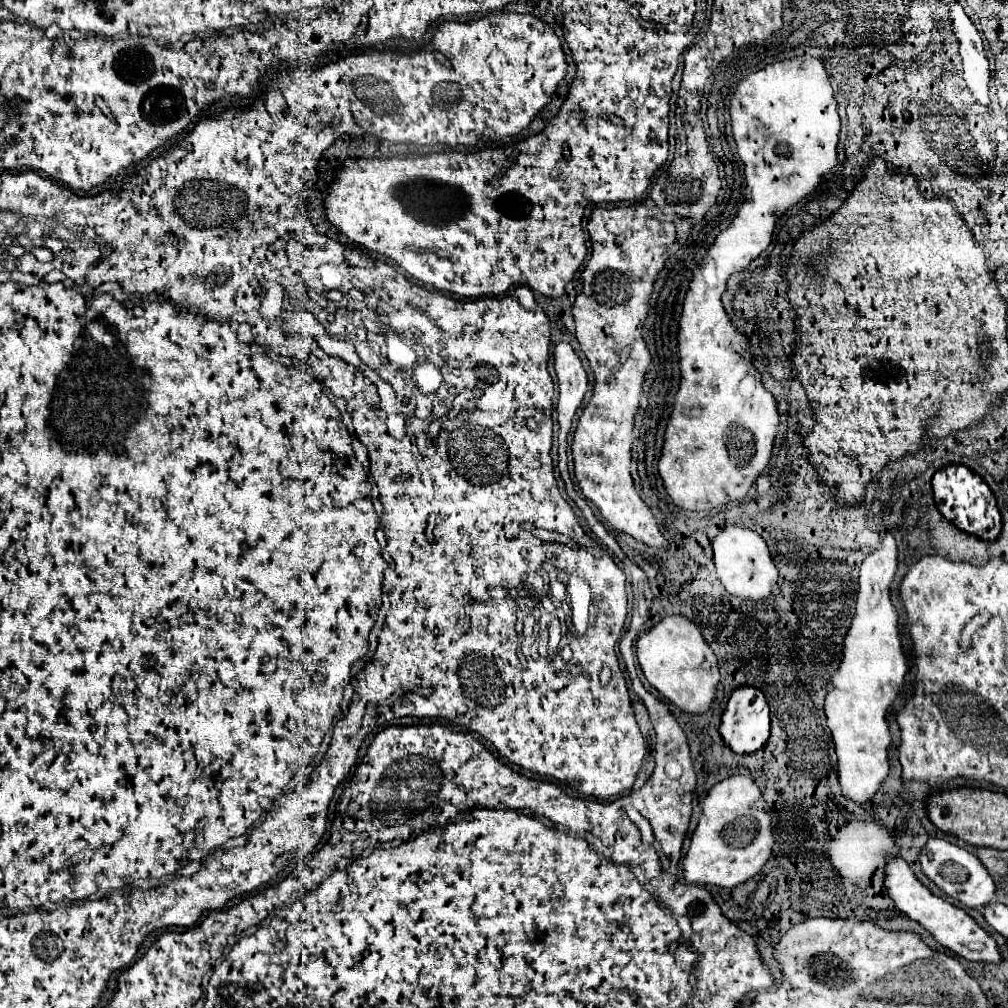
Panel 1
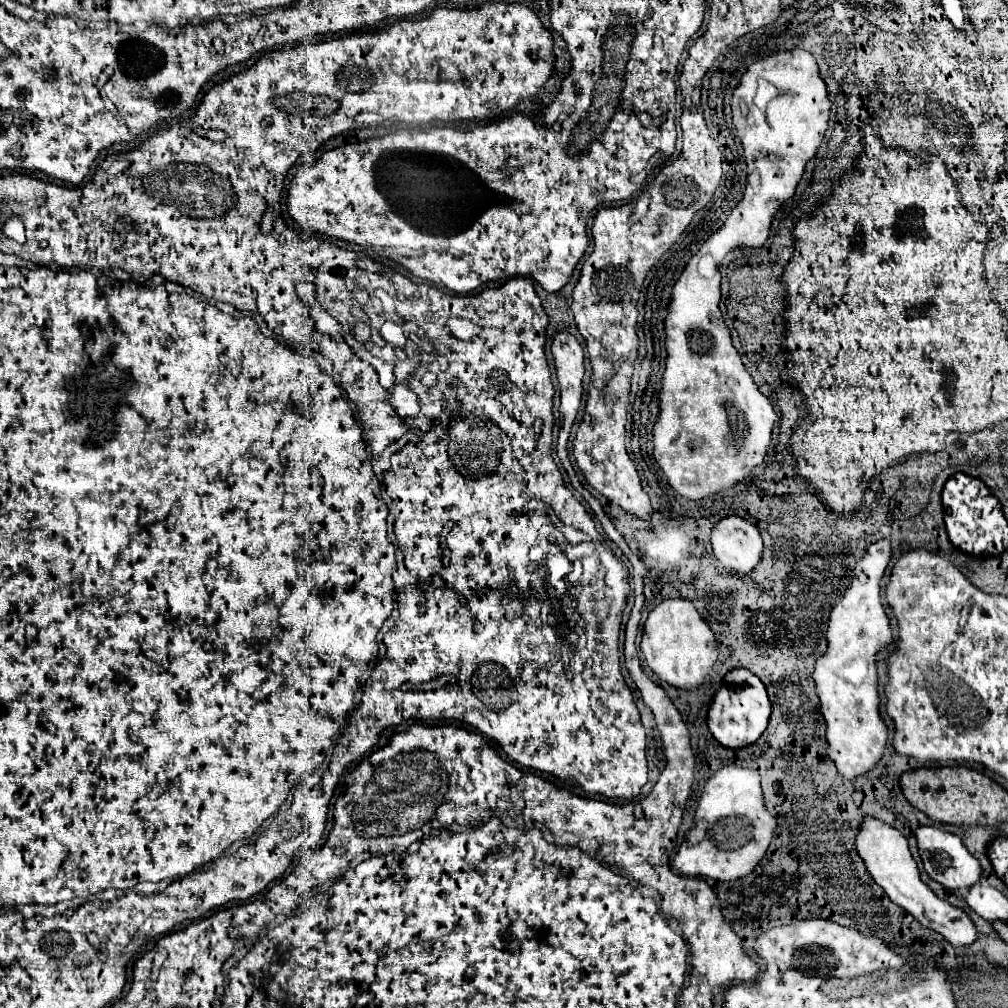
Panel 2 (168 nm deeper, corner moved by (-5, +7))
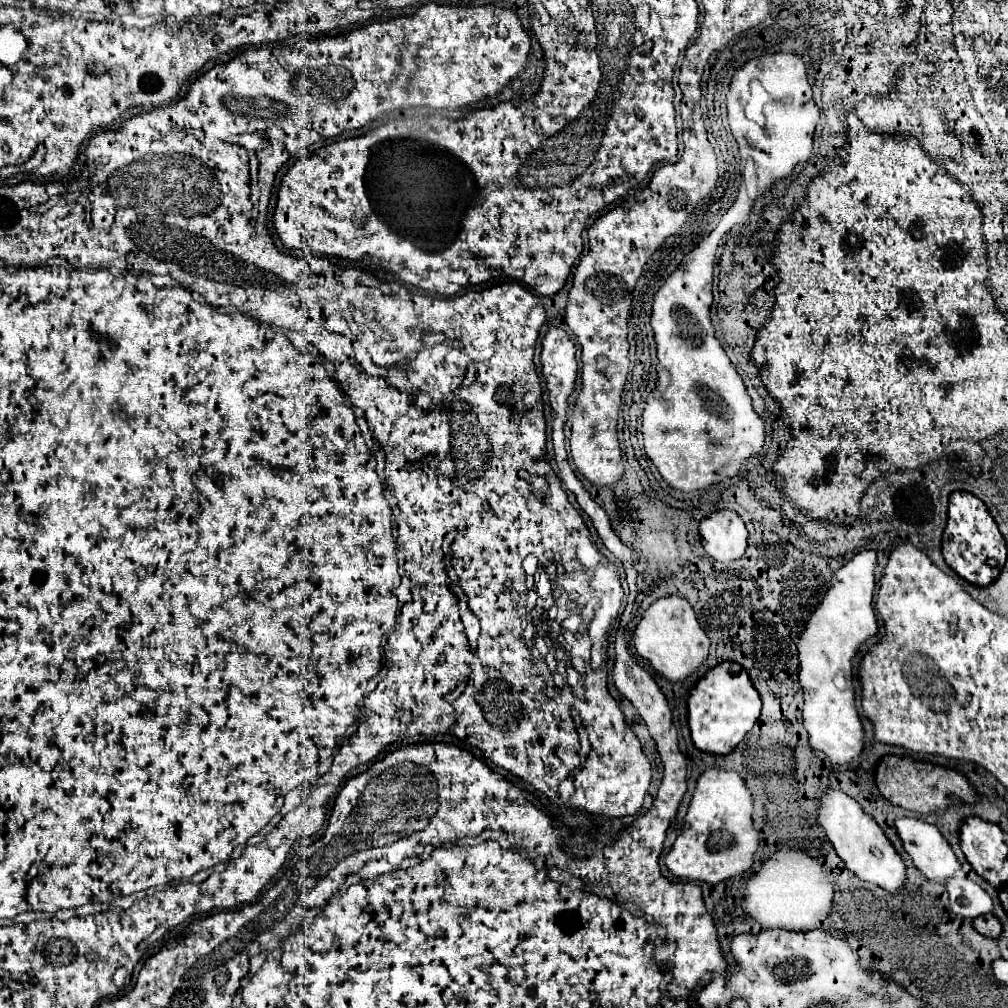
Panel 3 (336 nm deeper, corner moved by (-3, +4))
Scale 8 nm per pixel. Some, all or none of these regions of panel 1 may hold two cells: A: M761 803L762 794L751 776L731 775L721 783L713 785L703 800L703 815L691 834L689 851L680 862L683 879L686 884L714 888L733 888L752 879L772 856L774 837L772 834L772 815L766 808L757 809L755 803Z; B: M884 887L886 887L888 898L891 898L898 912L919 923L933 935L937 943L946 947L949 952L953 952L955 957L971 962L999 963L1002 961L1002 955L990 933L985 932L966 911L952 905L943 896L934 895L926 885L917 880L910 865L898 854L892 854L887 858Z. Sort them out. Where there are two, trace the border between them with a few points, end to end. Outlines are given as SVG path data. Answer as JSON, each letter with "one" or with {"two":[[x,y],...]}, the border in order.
{"A":"one","B":"one"}

